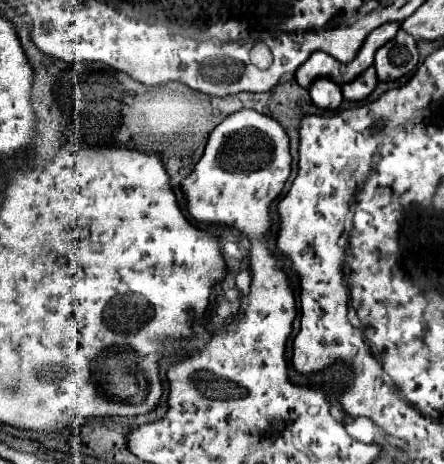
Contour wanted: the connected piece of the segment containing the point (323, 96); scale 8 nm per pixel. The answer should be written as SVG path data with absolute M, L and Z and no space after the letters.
M318 78L312 82L312 86L308 88L312 102L318 108L326 108L326 110L336 110L342 104L342 92L340 86L336 82L332 82L330 78Z

